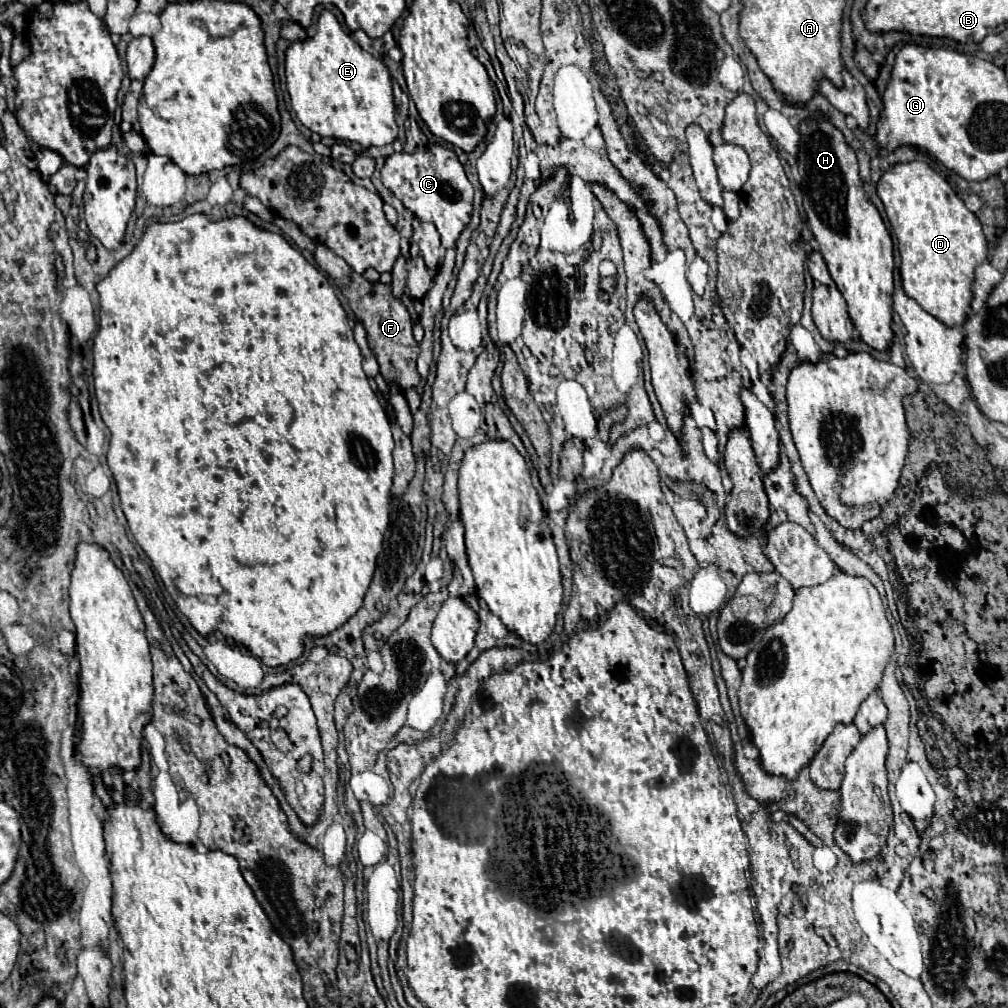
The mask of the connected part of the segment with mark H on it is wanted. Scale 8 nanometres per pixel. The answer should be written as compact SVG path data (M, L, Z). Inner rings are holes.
M821 111L813 113L809 119L801 121L799 125L799 155L797 155L797 169L801 175L799 189L803 193L803 207L807 213L807 223L813 233L813 237L819 241L821 255L829 267L829 273L833 281L837 283L841 295L847 301L849 317L853 325L859 329L861 339L877 349L883 351L891 345L893 331L891 331L891 295L893 295L893 241L889 235L889 229L885 227L877 207L865 197L863 183L859 177L859 165L855 151L845 143L845 137L841 131L821 115Z

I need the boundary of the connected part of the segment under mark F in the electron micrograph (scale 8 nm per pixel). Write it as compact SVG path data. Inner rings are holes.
M321 243L315 249L315 261L319 263L321 269L325 269L335 279L335 283L343 289L343 295L349 299L353 313L357 315L359 321L363 321L363 325L367 329L369 347L379 361L381 375L385 377L385 381L387 383L393 381L401 389L419 385L419 375L417 375L417 365L415 365L417 355L419 355L419 343L415 341L413 331L411 331L411 315L409 315L407 307L403 305L403 301L393 295L391 285L381 283L381 281L377 281L377 283L367 281L363 275L355 273L345 263L345 259L335 255L333 251L329 251L329 247L325 247Z

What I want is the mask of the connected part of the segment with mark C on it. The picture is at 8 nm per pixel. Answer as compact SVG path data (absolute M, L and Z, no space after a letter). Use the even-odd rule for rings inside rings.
M433 143L429 147L419 147L409 153L393 153L387 157L381 169L381 181L391 189L403 205L413 211L421 221L429 221L437 227L443 247L453 247L459 233L465 229L473 207L473 185L469 183L463 165L459 163L453 149Z

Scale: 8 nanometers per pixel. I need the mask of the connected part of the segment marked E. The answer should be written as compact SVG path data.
M329 11L321 13L317 25L315 37L293 43L285 59L287 91L299 121L321 137L357 141L363 147L393 143L397 123L391 77L385 63L363 51Z

